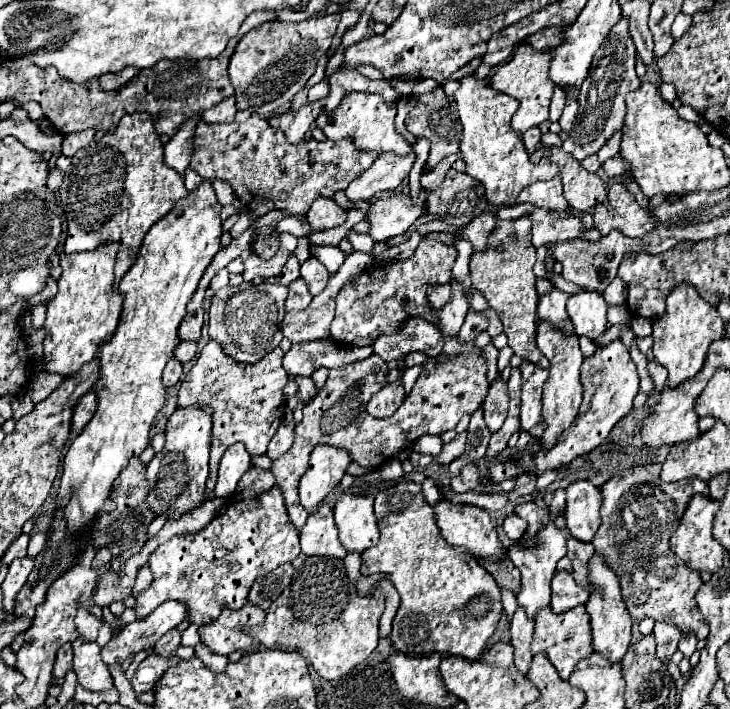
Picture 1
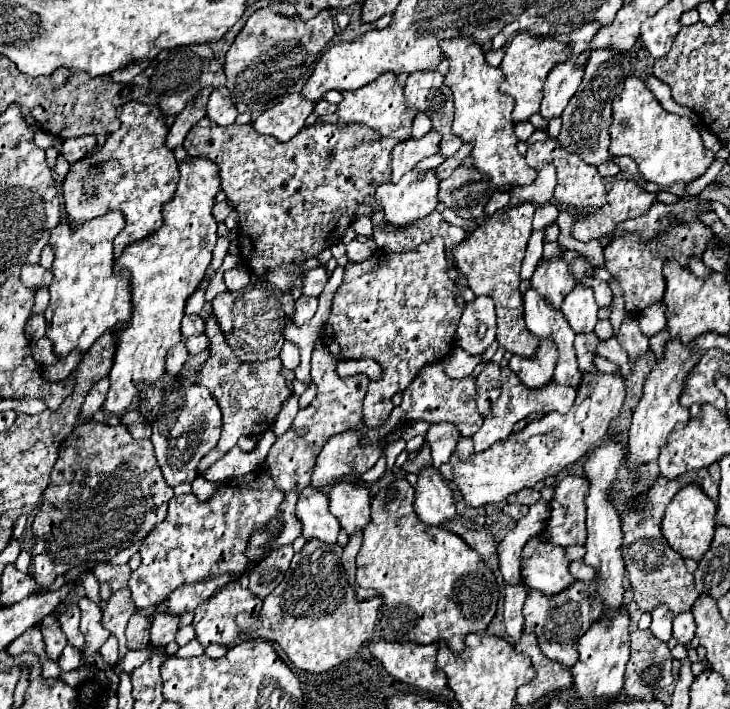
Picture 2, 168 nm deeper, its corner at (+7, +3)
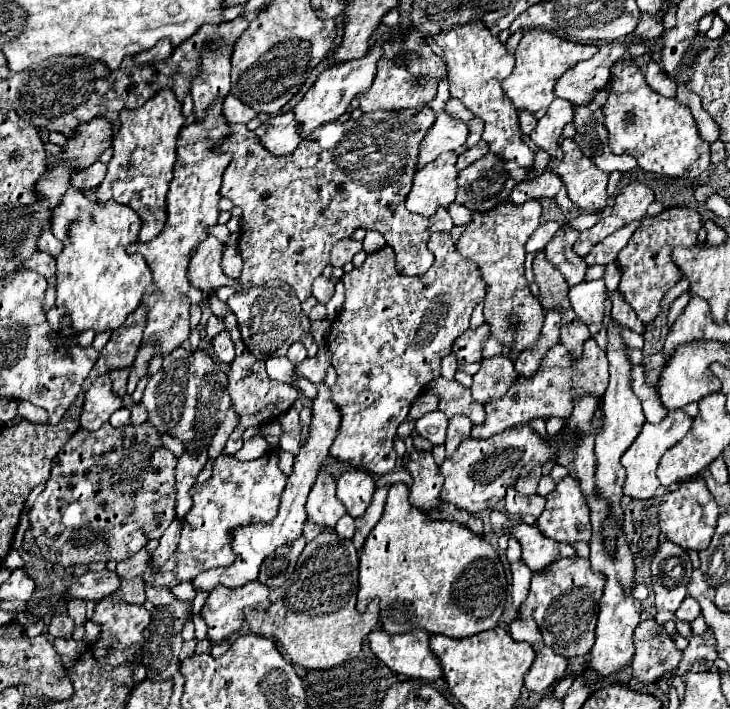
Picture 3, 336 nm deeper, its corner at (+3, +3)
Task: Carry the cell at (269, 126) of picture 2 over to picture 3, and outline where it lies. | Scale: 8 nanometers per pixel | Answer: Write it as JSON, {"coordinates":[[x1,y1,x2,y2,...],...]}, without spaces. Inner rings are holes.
{"coordinates":[[292,111,278,113,266,119,254,133,262,141,262,145,274,155,288,155,302,141,300,127]]}

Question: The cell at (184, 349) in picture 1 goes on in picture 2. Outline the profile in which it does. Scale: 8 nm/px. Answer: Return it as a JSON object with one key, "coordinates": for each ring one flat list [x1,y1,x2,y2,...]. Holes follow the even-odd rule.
{"coordinates":[[194,335,194,337,188,339,186,347,188,347,190,355,196,355,200,351,206,351,208,349,208,337,206,335]]}

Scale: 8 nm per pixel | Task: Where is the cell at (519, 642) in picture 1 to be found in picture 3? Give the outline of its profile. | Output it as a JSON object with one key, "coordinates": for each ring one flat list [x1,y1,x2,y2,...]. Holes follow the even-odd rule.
{"coordinates":[[516,561,510,567,512,567,512,601,514,601,512,605,518,611,520,605,526,601,532,573,528,573,528,567,522,561]]}

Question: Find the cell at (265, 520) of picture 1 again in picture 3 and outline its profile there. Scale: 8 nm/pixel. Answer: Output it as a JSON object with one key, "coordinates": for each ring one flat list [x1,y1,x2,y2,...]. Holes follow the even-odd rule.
{"coordinates":[[266,451,260,459,254,461,238,461,224,455,214,459,212,477,206,483,194,485,190,489,194,503,182,521,178,549,160,569,154,569,152,563,148,563,144,571,144,583,172,589,182,581,194,579,206,569,232,565,232,561,236,559,236,553,232,551,232,531,250,523,272,521,278,513,284,485,286,475,280,471,278,455,274,451]]}

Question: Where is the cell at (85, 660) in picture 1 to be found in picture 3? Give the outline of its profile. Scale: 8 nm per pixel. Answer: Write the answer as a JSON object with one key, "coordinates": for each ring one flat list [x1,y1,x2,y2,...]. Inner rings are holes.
{"coordinates":[[68,601,68,615,74,619,74,627,80,627,86,623,86,601]]}

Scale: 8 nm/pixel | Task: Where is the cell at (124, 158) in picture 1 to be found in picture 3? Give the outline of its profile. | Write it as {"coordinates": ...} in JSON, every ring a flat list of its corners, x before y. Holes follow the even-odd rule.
{"coordinates":[[170,89,156,93,146,105,140,109,123,109,119,120,122,129,118,137,112,141,112,159,108,165,108,173,94,189,98,203,106,203,114,199,116,203,128,205,138,211,142,219,142,229,136,237,136,243,152,241,166,223,166,193,172,181,172,167,176,163,176,139,178,131,184,125,184,117,180,113,182,103]]}

